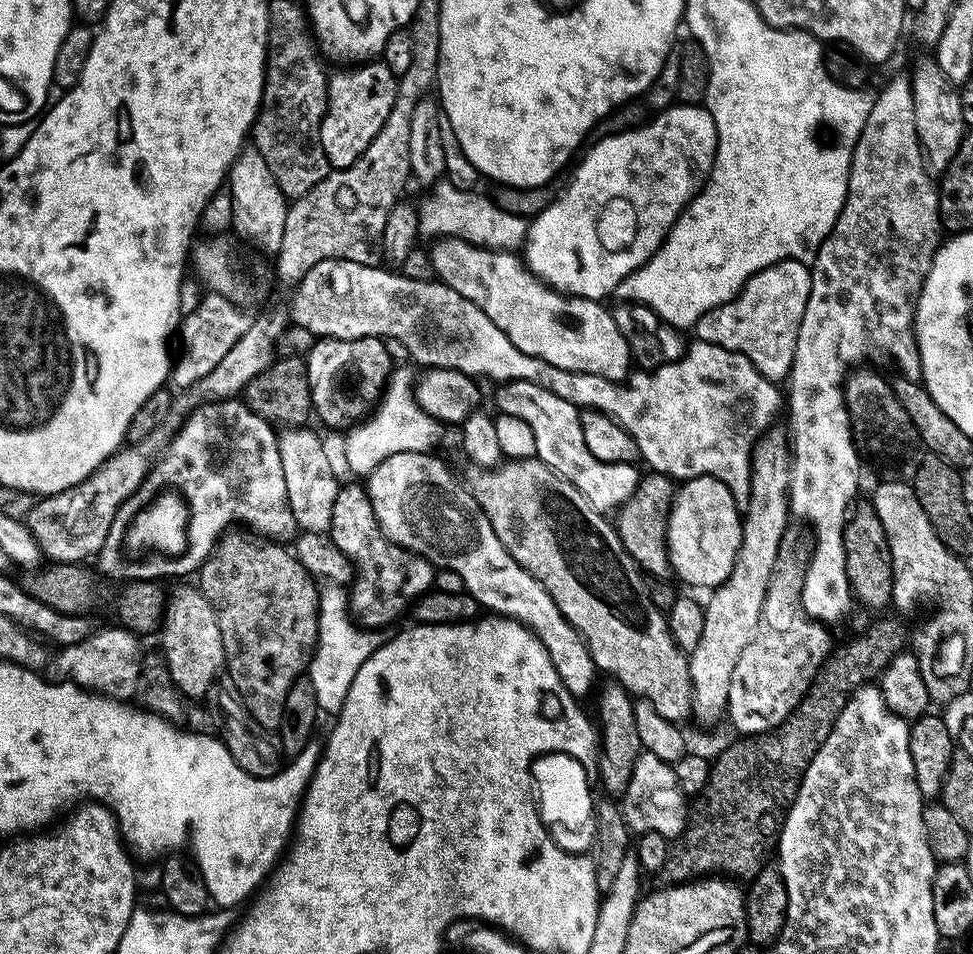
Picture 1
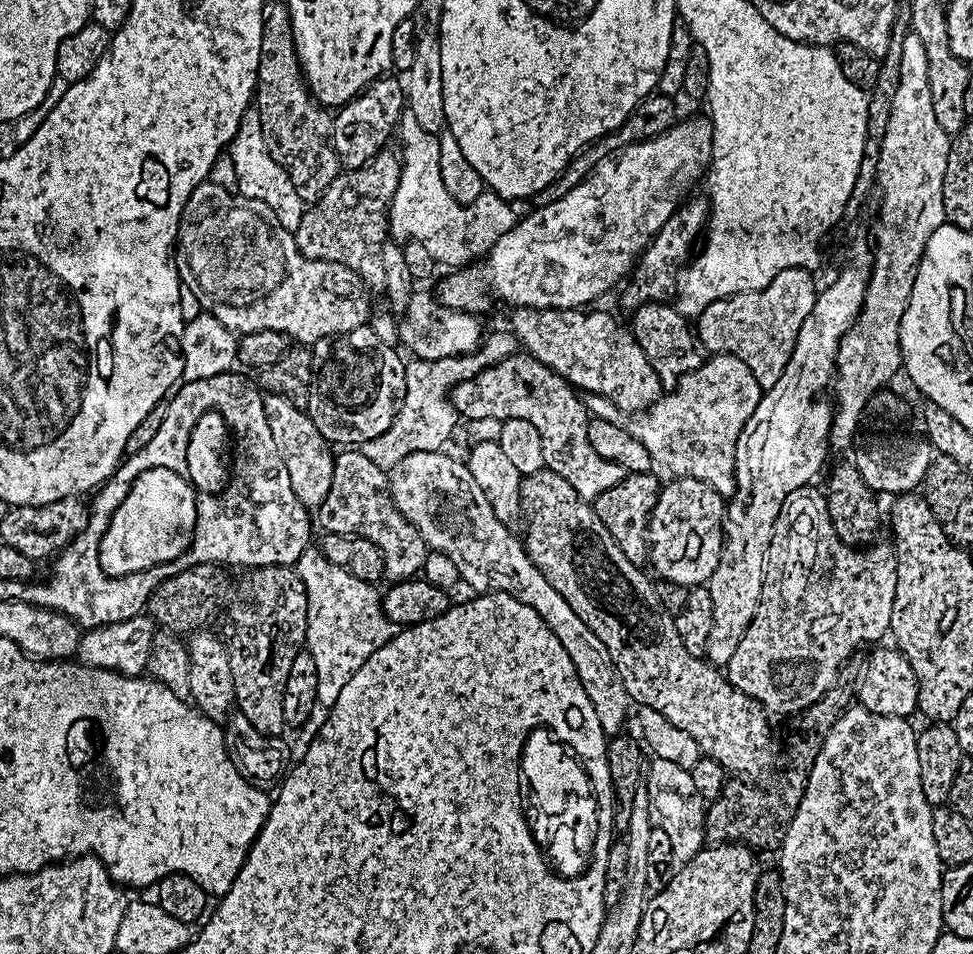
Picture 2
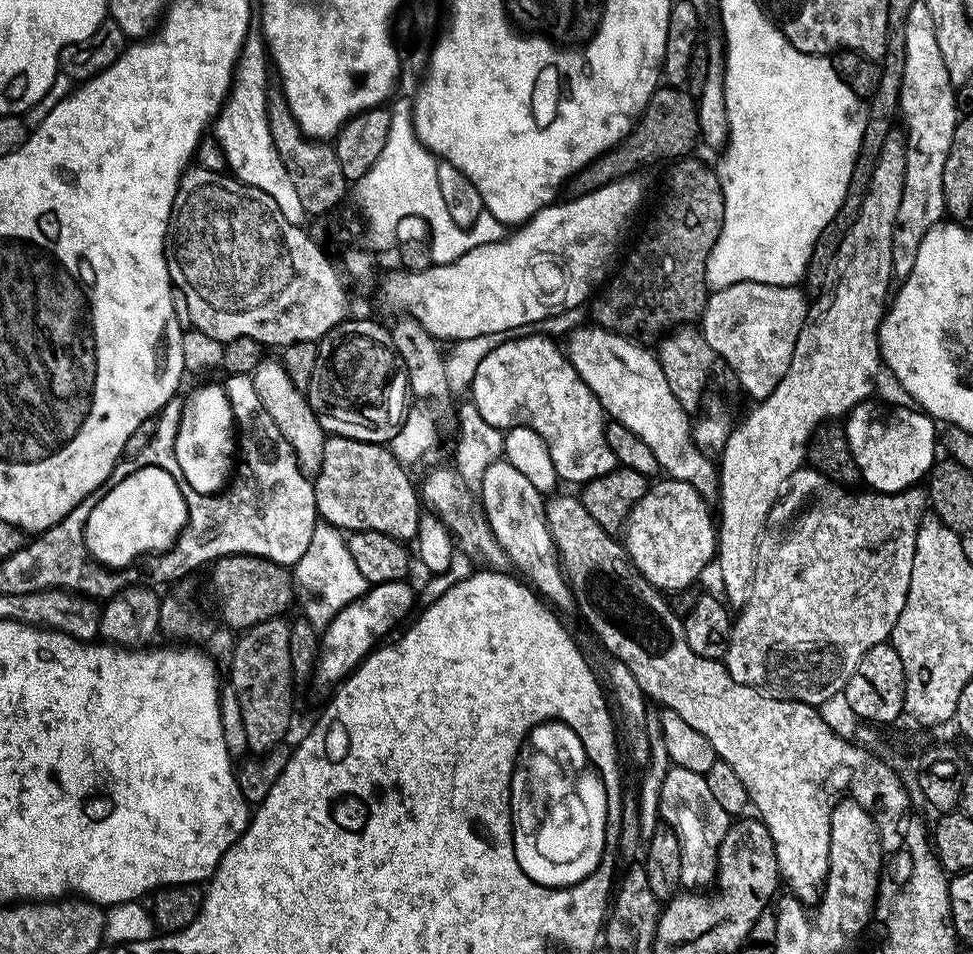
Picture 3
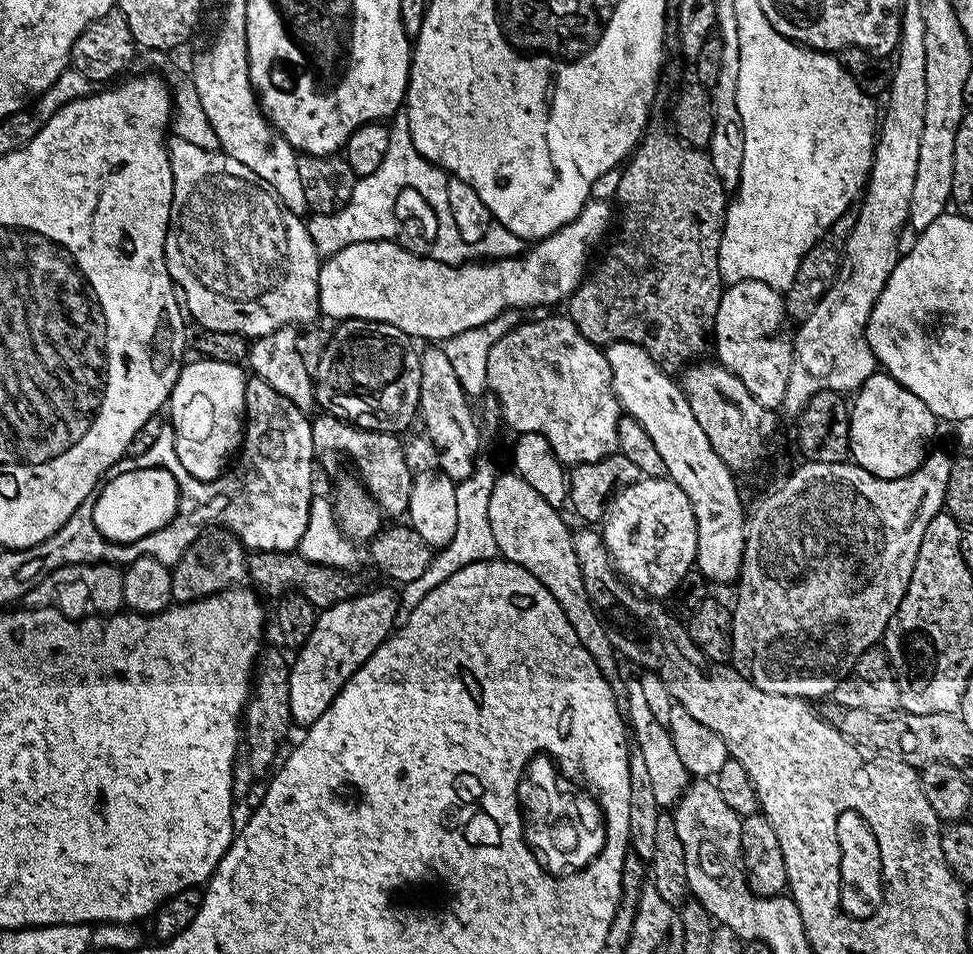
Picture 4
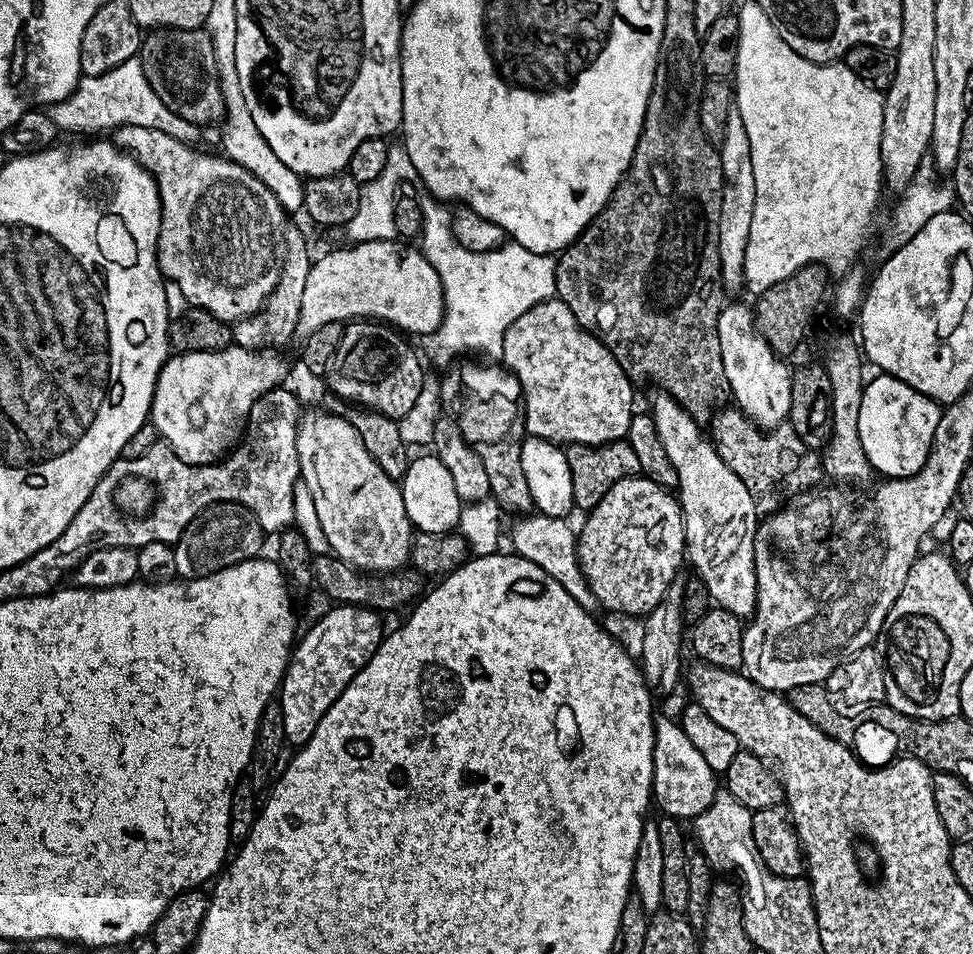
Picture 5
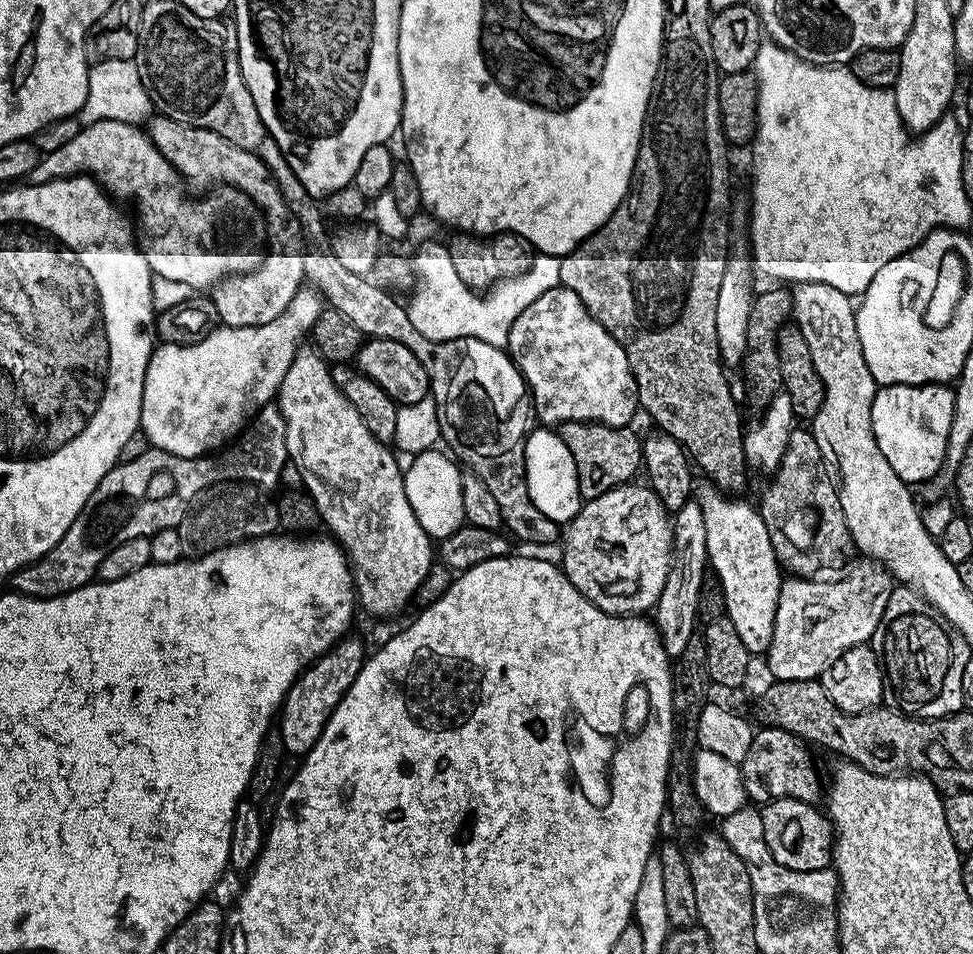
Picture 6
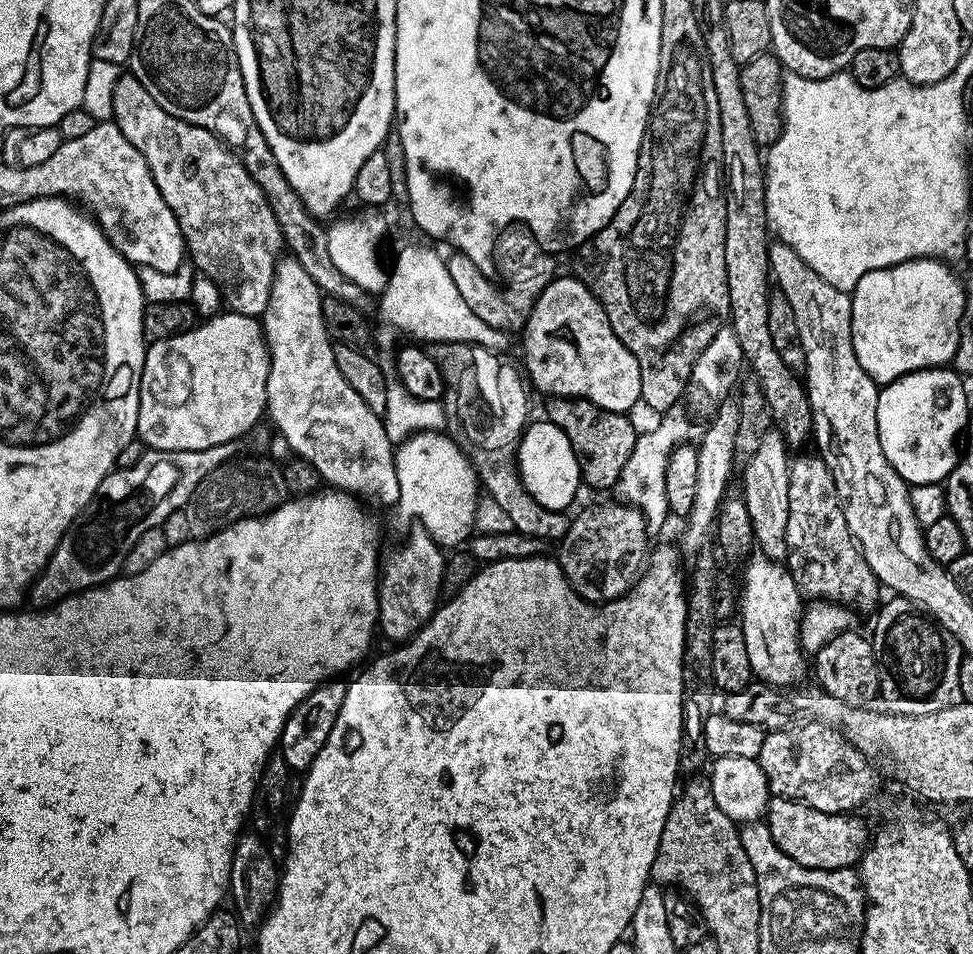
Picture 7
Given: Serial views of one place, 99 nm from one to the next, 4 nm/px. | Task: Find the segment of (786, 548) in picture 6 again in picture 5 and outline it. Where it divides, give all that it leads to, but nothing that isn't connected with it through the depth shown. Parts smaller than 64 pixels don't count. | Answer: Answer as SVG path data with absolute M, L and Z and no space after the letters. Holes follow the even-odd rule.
M723 408L715 413L717 416L712 424L712 432L710 428L711 439L718 442L724 461L730 470L738 474L738 478L742 478L756 499L761 513L768 514L781 507L785 499L784 484L791 490L808 490L819 485L823 481L820 479L825 479L821 453L815 448L808 448L806 442L794 434L791 424L785 422L775 430L764 431L753 424L739 408Z

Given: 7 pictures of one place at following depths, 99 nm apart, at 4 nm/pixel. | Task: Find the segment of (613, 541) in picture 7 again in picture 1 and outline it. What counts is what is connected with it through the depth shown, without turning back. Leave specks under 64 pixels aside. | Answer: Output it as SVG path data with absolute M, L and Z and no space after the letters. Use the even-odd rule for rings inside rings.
M696 476L693 480L683 481L675 489L672 509L668 515L668 562L674 576L676 572L675 579L685 580L696 588L707 590L715 590L719 584L726 582L738 558L743 529L741 509L736 507L730 490L726 490L722 482L712 476Z

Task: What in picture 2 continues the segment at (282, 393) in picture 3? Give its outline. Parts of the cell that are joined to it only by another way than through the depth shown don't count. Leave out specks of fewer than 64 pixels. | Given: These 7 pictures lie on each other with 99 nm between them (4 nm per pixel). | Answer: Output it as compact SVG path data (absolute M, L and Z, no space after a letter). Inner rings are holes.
M268 394L263 397L263 404L275 445L278 446L278 454L282 454L286 474L290 474L291 489L294 494L298 494L298 502L302 502L304 508L319 508L326 494L330 494L330 478L334 474L334 452L329 441L325 440L318 426L314 426L307 411L294 406L294 402L288 398Z

